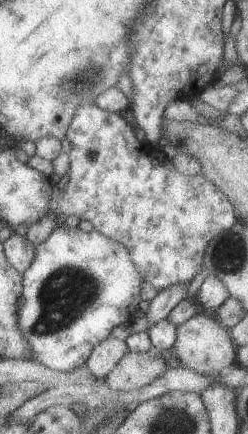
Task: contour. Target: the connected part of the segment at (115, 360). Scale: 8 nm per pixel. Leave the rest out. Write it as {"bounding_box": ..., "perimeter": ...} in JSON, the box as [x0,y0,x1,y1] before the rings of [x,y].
{"bounding_box":[85,336,127,381],"perimeter":[[[110,336],[93,347],[90,357],[85,363],[87,371],[91,371],[91,375],[96,380],[103,381],[127,354],[127,351],[125,341]]]}

